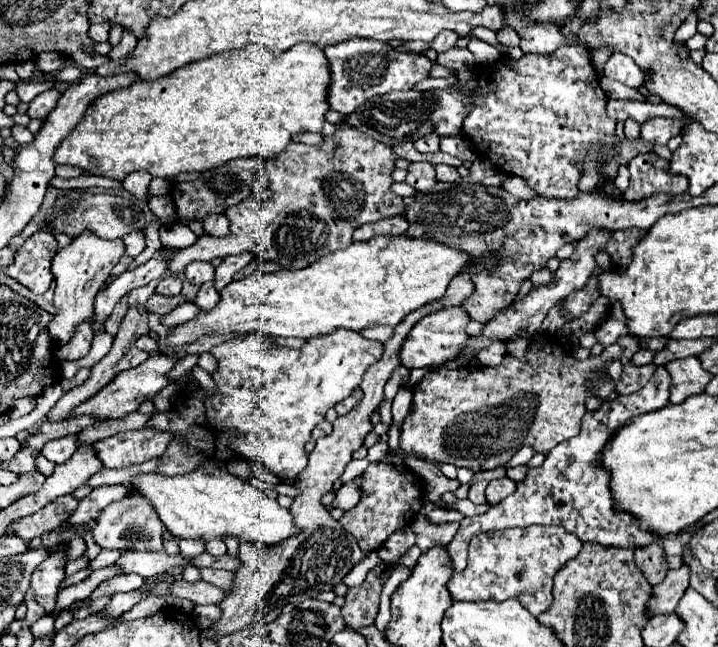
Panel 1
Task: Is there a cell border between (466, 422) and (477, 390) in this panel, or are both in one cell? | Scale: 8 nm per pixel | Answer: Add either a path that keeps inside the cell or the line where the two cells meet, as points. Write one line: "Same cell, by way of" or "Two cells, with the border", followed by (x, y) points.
Same cell, by way of (483, 410)

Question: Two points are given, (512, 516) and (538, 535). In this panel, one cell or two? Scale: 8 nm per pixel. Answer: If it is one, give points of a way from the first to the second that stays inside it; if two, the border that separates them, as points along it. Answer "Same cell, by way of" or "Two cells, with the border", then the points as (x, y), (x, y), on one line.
Two cells, with the border (468, 548), (467, 545), (471, 542), (471, 539), (479, 533), (508, 528), (525, 528), (531, 525), (564, 527), (567, 533), (576, 535), (583, 543)

